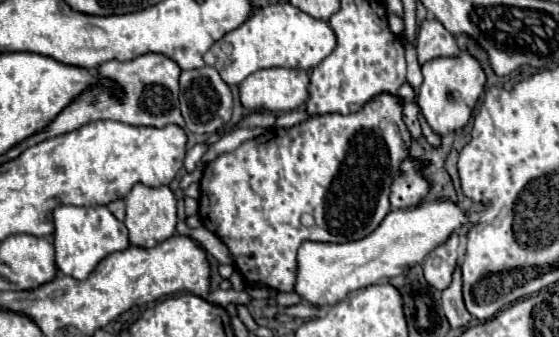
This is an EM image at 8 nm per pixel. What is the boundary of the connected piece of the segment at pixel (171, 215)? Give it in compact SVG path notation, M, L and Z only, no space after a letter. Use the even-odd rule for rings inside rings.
M136 183L124 199L126 219L124 225L130 233L130 243L136 247L156 247L176 233L176 197L168 187L146 187Z

